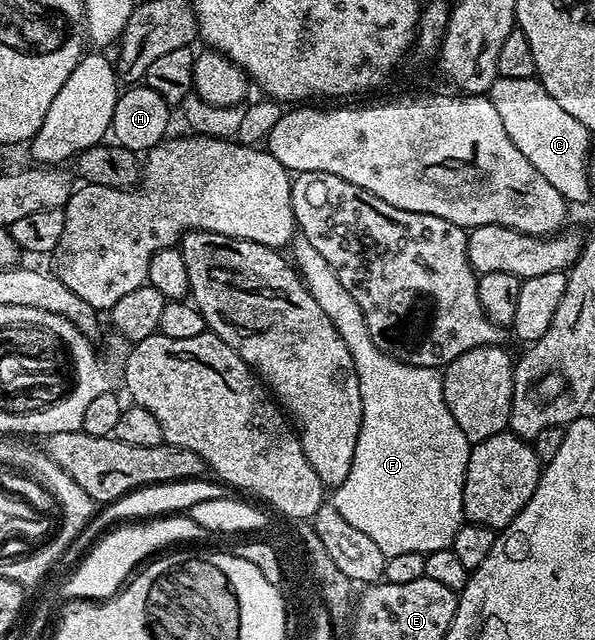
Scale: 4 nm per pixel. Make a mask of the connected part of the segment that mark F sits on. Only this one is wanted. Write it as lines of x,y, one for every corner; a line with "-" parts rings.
300,234
294,235
292,248
292,263
301,273
311,298
319,302
323,314
327,314
335,330
339,330
339,338
347,342
347,350
351,350
351,358
355,358
355,370
359,374
359,394
363,402
359,442
355,446
351,474
343,478
340,486
332,489
331,503
347,522
377,542
385,557
416,552
428,554
452,548
455,534
459,534
465,520
463,482
467,474
471,442
467,434
459,430
459,422
455,422
451,410
447,410
447,402
443,398
442,373
436,368
405,364
379,350
371,338
371,330
367,330
359,302
347,294
343,282
339,282
339,274
331,270
331,262
327,262
327,258
323,258
323,254
319,254
319,250
315,250
315,246
311,246
311,242
307,242
307,238

